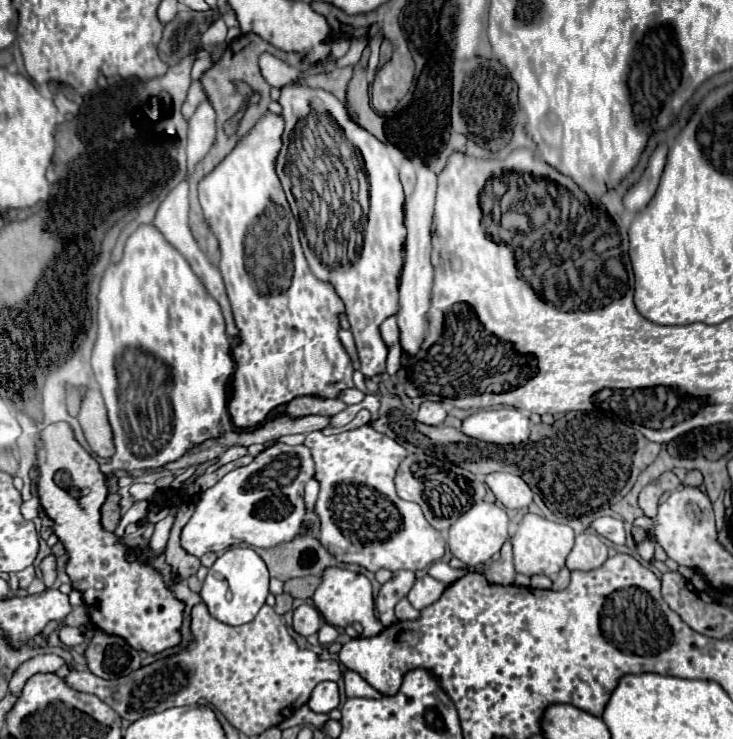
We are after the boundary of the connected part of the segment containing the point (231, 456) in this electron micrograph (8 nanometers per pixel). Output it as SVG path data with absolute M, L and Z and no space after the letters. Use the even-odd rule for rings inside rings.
M230 447L230 449L226 449L226 451L218 457L218 467L226 465L226 463L230 463L230 461L236 461L236 459L240 459L240 457L244 457L244 455L246 455L246 447Z

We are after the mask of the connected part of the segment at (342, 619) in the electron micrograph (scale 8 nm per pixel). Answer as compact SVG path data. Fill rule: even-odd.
M326 567L322 571L322 583L318 585L312 599L318 607L318 611L324 615L324 619L336 627L346 627L346 625L352 625L358 621L364 627L364 637L374 637L384 629L384 625L374 615L372 583L362 573L354 573L354 571L342 569L342 567Z

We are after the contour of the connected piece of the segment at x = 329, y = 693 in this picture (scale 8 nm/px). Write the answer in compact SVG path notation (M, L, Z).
M324 681L318 683L310 695L308 707L314 713L330 713L332 709L336 709L340 703L340 695L338 695L338 685L332 681Z

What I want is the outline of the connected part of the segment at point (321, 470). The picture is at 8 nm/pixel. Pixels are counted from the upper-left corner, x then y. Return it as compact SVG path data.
M370 423L354 431L312 431L306 435L304 445L312 451L316 463L314 477L320 481L320 495L314 507L320 517L320 533L316 537L320 539L320 543L326 543L328 551L338 561L356 563L366 567L368 571L422 571L444 557L444 535L426 521L422 509L416 503L404 501L396 495L394 475L400 461L406 457L406 449L402 445L378 433Z

